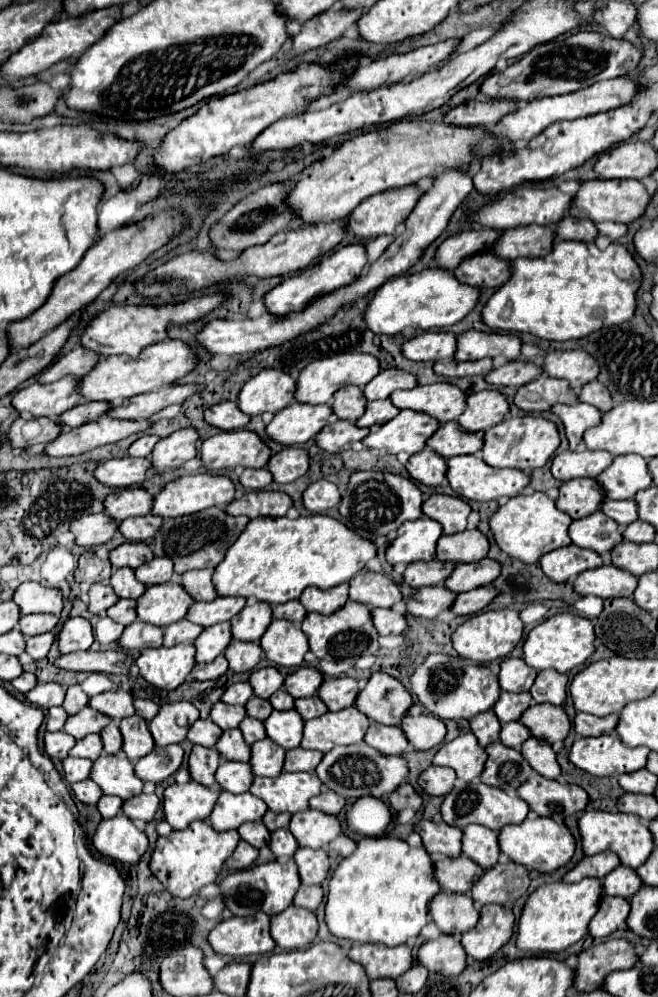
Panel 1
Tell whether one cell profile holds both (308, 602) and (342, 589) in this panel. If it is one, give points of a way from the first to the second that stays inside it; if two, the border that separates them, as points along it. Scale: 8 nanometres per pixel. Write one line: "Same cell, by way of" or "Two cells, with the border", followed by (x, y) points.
Same cell, by way of (326, 598)

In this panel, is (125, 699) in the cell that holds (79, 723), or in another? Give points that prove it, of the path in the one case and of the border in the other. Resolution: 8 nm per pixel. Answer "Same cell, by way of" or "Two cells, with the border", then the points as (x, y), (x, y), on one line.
Two cells, with the border (89, 705), (94, 710), (100, 712), (100, 714), (104, 714), (105, 717), (111, 719), (112, 722)

